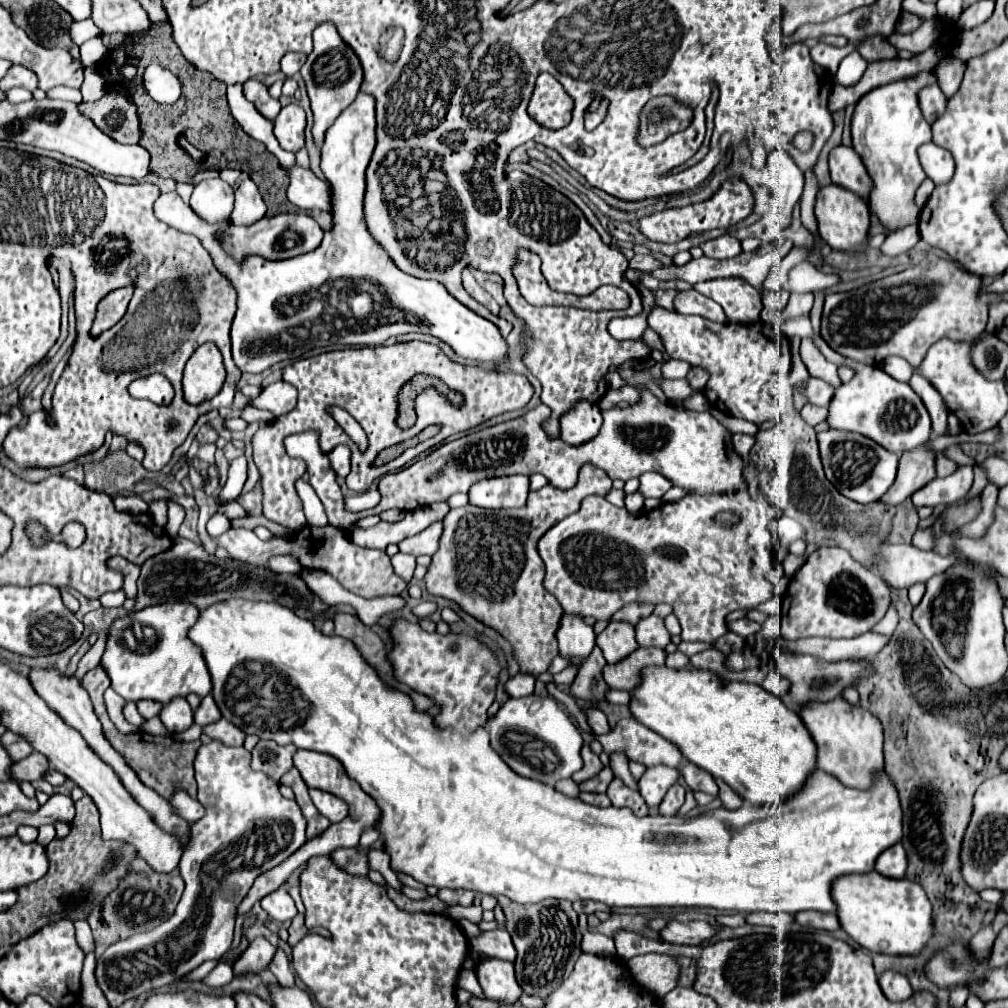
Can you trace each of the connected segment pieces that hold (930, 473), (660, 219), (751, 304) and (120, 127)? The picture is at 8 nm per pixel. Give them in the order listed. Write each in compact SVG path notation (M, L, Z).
M926 447L908 451L900 457L898 477L896 477L894 485L890 487L890 491L886 491L886 495L880 501L884 505L898 505L904 499L908 499L910 495L914 495L914 491L918 491L920 487L930 483L934 477L936 477L934 453L928 451Z
M730 179L720 187L720 191L714 197L710 197L704 203L688 205L680 207L680 209L666 209L662 213L654 213L650 217L640 219L640 231L648 239L654 239L654 233L658 233L656 241L674 243L674 241L686 239L690 233L696 233L696 231L708 231L708 229L716 229L716 227L726 229L726 227L742 221L744 217L748 217L752 213L752 203L754 203L754 199L752 199L748 185L738 181L738 179Z
M714 279L694 285L696 291L722 305L726 315L738 323L752 323L762 309L760 295L742 279Z
M108 91L100 101L80 103L78 109L118 143L140 141L138 111L122 91Z

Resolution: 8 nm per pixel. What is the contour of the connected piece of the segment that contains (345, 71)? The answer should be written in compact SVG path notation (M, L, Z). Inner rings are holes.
M320 23L314 29L312 37L314 37L314 51L308 55L300 73L306 83L308 97L312 101L312 113L314 113L312 133L316 143L322 145L326 129L334 123L340 111L346 109L356 99L362 85L362 65L358 55L354 55L354 49L348 43L342 43L334 23Z

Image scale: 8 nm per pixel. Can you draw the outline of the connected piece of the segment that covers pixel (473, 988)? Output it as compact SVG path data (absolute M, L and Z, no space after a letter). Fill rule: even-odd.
M464 969L464 971L460 973L460 983L458 983L458 987L462 987L462 989L466 989L466 991L474 993L476 997L484 997L484 993L482 993L480 985L476 983L476 973L474 973L474 971L470 971L470 969Z

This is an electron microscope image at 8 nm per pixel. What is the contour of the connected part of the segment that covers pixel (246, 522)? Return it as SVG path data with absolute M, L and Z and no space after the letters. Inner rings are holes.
M242 517L242 519L230 519L230 523L232 523L232 527L256 527L256 525L264 525L264 527L268 527L270 531L276 531L278 535L284 535L284 539L290 539L288 535L288 529L284 527L282 529L282 525L276 525L276 523L272 523L272 521L268 521L266 517Z

